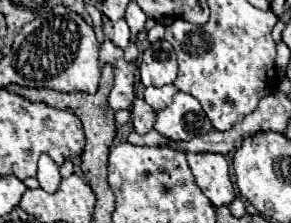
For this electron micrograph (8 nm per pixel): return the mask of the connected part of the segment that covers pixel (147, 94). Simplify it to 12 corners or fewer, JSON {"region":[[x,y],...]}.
{"region":[[172,84],[144,90],[146,100],[156,112],[172,102],[178,90]]}

